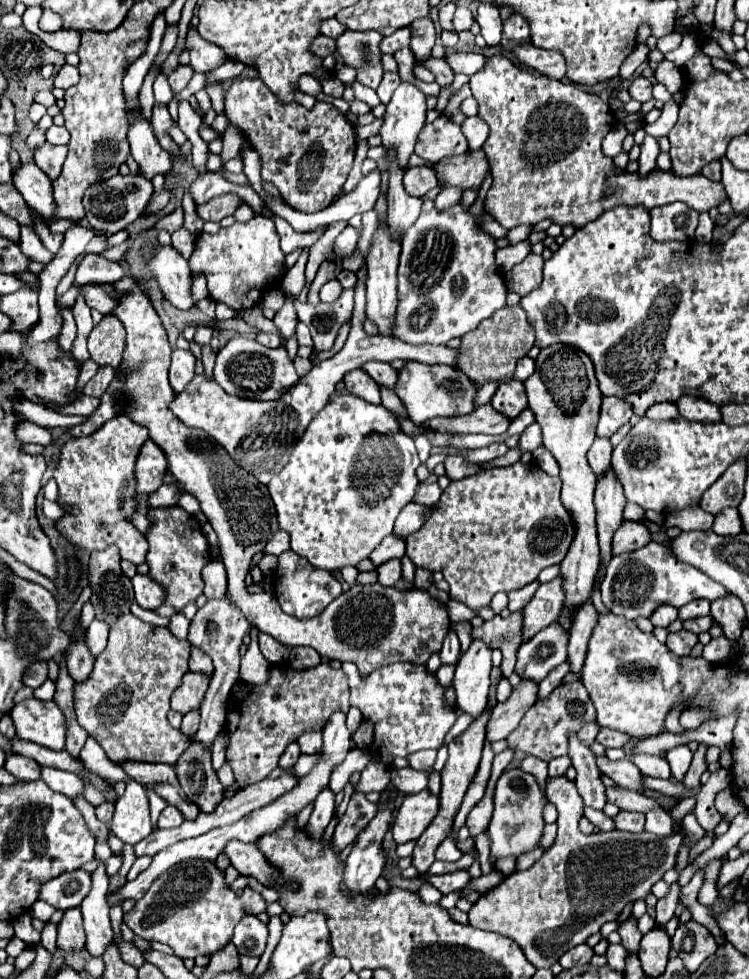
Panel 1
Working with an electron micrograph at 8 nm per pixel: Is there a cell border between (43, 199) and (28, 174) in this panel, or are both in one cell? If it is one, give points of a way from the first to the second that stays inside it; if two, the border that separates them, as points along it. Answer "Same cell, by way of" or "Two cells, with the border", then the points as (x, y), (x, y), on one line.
Same cell, by way of (42, 200), (28, 191)

